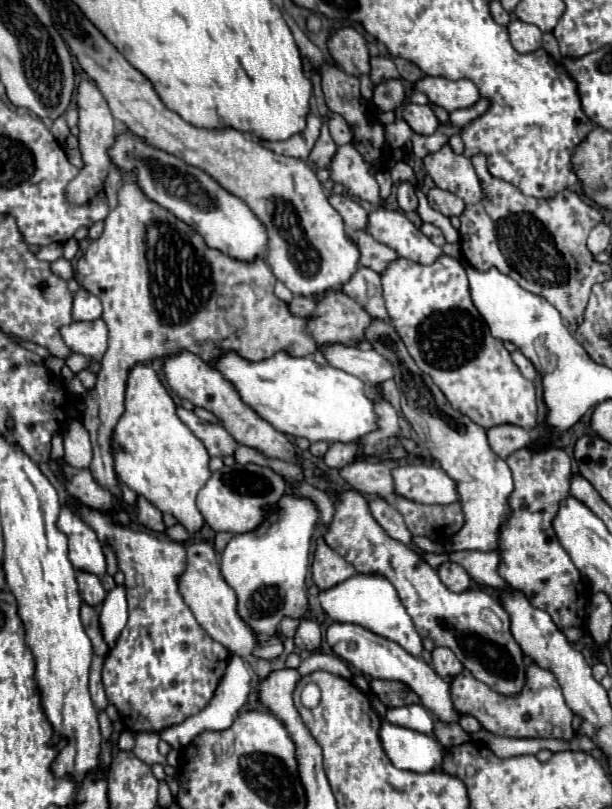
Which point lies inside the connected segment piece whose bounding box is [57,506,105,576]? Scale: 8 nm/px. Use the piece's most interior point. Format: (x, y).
(85, 553)

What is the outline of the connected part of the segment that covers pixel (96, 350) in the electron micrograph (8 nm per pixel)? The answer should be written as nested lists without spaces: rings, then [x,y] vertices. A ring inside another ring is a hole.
[[[103,320],[73,322],[61,328],[65,344],[95,362],[99,362],[107,350],[107,326]]]

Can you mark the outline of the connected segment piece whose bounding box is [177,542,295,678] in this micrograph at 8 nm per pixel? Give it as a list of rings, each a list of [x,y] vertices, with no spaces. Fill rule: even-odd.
[[[197,542],[197,544],[187,546],[187,566],[185,566],[185,572],[181,576],[177,576],[177,584],[179,584],[179,592],[181,592],[183,600],[185,600],[185,604],[191,608],[191,612],[193,612],[195,620],[199,622],[199,626],[213,640],[227,646],[233,654],[243,656],[247,660],[247,664],[251,664],[251,670],[253,670],[253,674],[257,678],[265,678],[271,670],[285,668],[285,658],[295,648],[291,638],[285,640],[285,652],[277,660],[259,660],[259,658],[255,658],[251,654],[251,650],[255,648],[255,634],[239,618],[239,614],[237,614],[237,596],[235,596],[233,588],[223,580],[215,550],[213,550],[213,546],[209,542]]]

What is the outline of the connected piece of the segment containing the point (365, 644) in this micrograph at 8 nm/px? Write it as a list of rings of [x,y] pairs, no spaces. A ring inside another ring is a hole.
[[[331,624],[329,630],[327,630],[327,642],[329,642],[329,646],[333,648],[333,652],[339,658],[343,658],[345,662],[349,662],[351,666],[355,666],[357,670],[361,670],[363,674],[369,674],[371,678],[405,682],[421,698],[423,706],[427,710],[431,710],[433,716],[439,718],[441,722],[457,722],[459,720],[459,714],[455,712],[453,702],[451,702],[449,684],[443,678],[439,678],[435,674],[435,670],[427,662],[411,656],[397,642],[387,640],[383,636],[377,636],[371,630],[355,626],[355,624]],[[349,642],[355,642],[355,648],[351,648]]]

